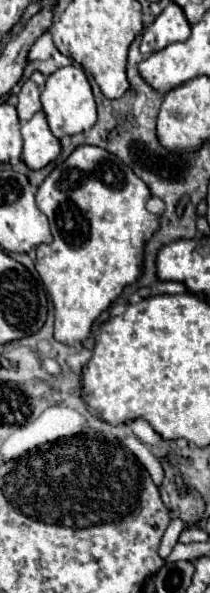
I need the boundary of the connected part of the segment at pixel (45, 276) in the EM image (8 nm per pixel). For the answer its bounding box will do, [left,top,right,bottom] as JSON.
[35,146,158,346]

